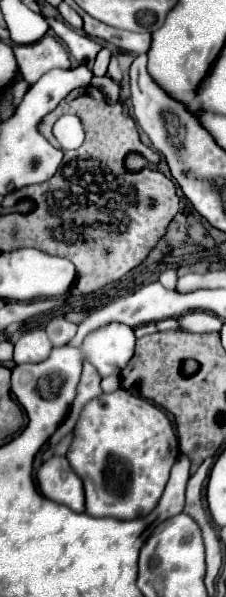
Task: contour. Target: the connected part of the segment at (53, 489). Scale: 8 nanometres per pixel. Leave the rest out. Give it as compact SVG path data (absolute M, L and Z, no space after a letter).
M65 457L47 459L37 471L37 483L47 499L67 505L77 513L85 511L83 481L71 469Z

